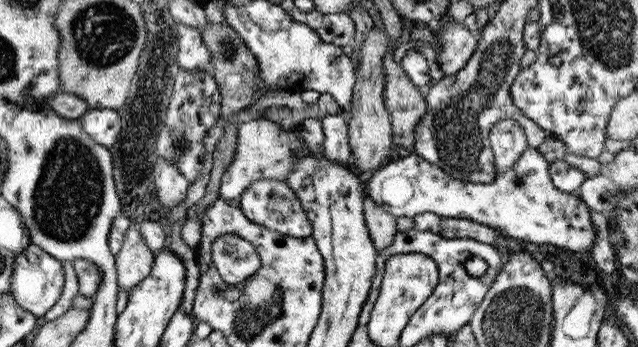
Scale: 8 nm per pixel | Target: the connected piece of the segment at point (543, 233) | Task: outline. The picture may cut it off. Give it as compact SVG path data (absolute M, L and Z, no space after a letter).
M529 147L510 169L503 171L502 174L496 173L492 183L483 185L452 179L441 167L426 161L416 153L411 153L406 157L396 157L391 162L385 162L379 170L368 175L364 197L372 199L378 208L387 210L396 218L414 218L419 214L430 213L442 218L468 219L473 223L488 225L490 229L498 230L508 239L541 246L548 244L550 248L558 247L572 252L584 251L590 255L596 241L590 209L582 202L578 192L570 194L554 188L549 167L550 163L542 157L537 148Z

